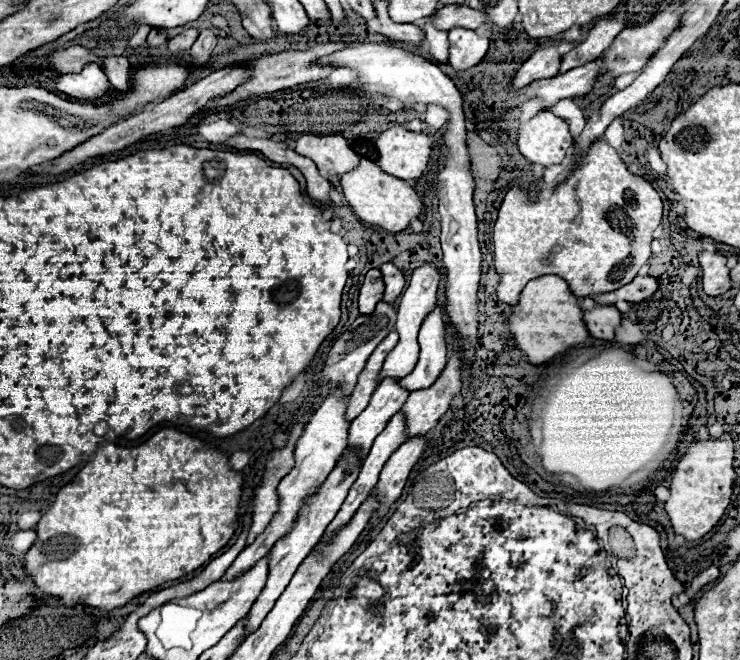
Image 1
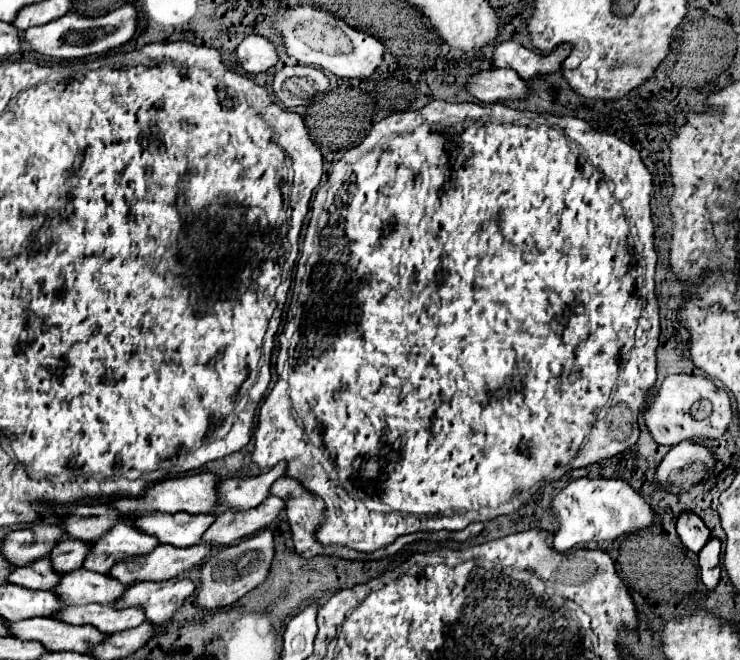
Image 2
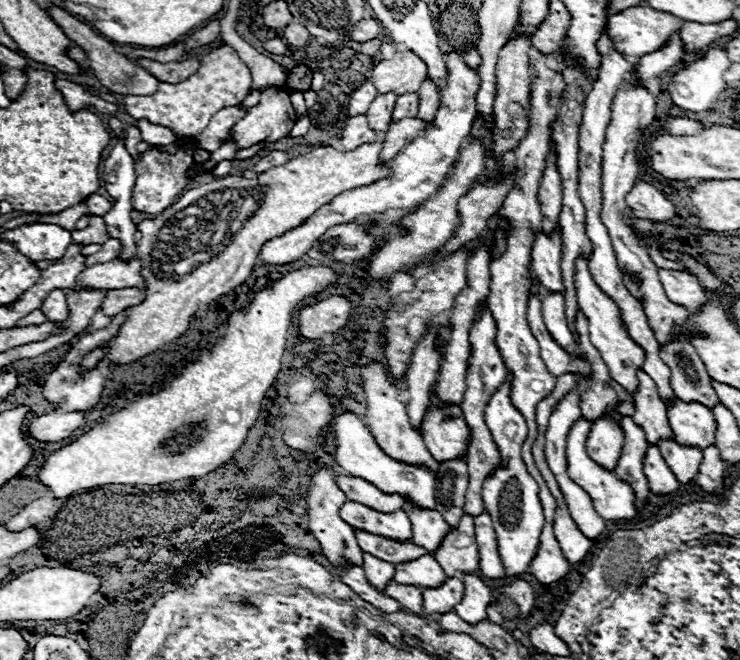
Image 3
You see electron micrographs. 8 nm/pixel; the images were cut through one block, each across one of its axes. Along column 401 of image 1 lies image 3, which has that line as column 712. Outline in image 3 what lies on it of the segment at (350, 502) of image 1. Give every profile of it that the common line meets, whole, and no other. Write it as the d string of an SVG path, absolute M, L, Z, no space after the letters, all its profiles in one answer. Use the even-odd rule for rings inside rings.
M678 400L676 406L668 406L668 420L678 444L706 450L716 440L714 414L702 404Z

